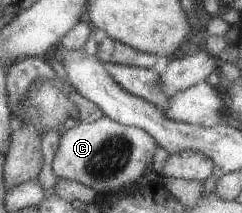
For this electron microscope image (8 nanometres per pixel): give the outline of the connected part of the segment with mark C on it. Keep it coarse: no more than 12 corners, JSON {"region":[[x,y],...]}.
{"region":[[102,115],[67,124],[51,170],[95,193],[152,162],[145,130]]}

